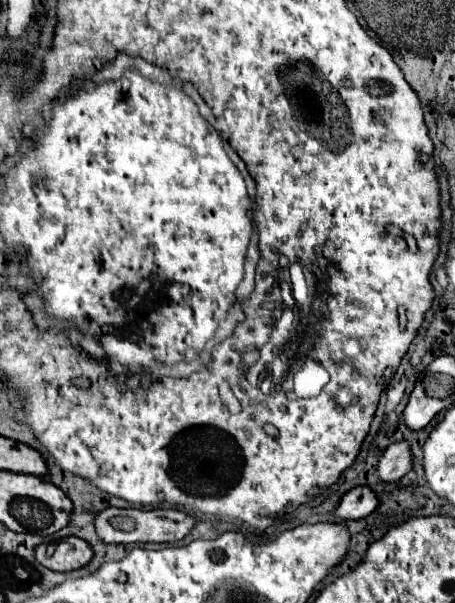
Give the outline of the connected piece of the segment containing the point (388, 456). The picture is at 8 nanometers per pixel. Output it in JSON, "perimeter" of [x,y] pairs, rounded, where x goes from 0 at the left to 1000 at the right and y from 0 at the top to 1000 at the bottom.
{"perimeter":[[[897,731],[862,735],[831,765],[831,788],[840,798],[875,798],[905,778],[905,745]]]}

